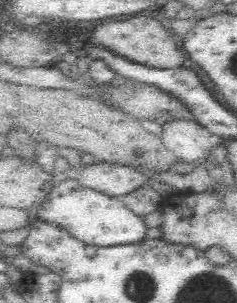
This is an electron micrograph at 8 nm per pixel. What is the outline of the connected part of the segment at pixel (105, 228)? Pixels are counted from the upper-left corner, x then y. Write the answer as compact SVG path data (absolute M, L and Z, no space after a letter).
M75 175L53 188L53 193L39 205L37 216L42 221L57 223L60 227L63 225L72 237L99 247L139 244L147 239L149 233L144 217L130 211L123 199L83 187Z

